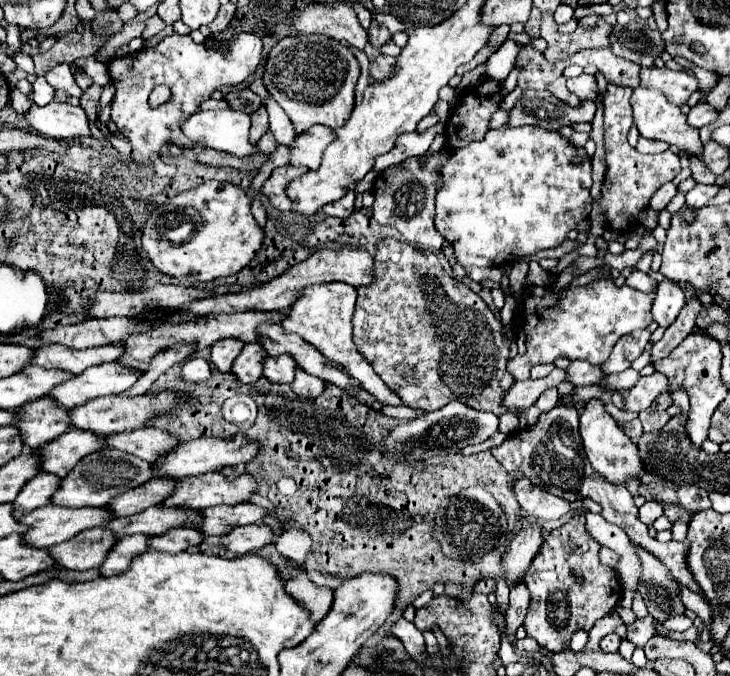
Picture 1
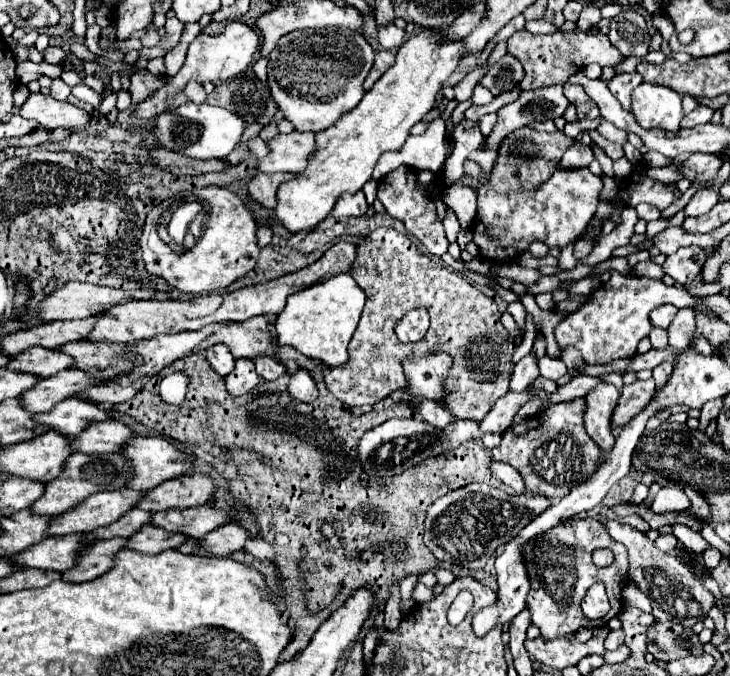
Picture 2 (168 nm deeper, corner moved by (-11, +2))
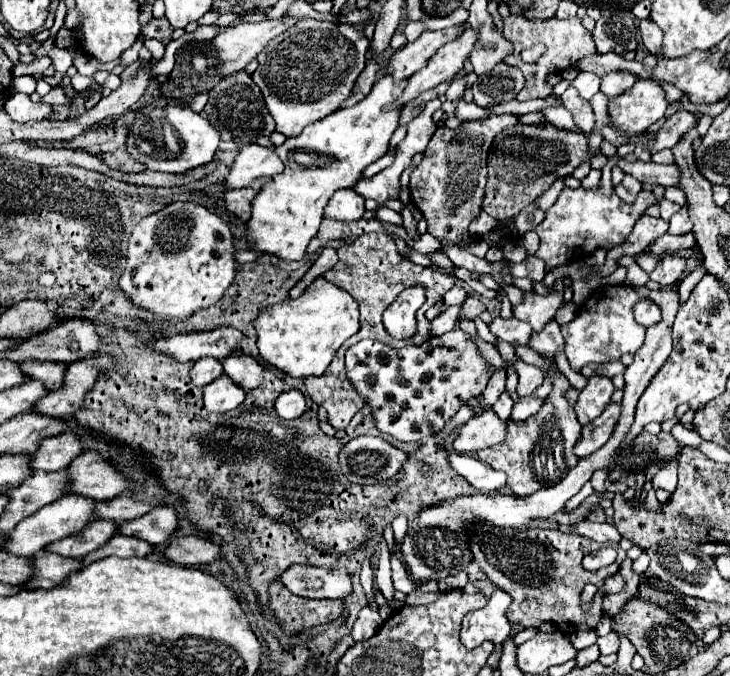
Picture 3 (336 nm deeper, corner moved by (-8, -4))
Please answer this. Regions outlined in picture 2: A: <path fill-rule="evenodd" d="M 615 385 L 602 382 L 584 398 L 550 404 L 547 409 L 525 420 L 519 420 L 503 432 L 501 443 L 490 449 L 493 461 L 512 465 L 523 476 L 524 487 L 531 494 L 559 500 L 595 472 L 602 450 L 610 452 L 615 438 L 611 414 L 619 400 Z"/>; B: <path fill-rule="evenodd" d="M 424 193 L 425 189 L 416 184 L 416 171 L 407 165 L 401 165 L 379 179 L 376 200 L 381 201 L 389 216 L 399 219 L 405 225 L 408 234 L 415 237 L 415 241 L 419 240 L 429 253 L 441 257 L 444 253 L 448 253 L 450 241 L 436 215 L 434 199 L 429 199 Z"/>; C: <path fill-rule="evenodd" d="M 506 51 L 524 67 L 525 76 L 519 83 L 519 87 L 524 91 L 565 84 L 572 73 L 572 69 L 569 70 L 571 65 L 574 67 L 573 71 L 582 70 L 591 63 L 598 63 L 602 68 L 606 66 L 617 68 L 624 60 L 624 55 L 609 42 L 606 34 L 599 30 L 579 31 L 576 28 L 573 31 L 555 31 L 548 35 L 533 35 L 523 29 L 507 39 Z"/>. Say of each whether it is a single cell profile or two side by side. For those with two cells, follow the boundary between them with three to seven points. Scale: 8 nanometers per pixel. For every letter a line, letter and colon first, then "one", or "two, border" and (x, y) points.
A: two, border (584, 398), (583, 424), (586, 433), (602, 449)
B: one
C: one

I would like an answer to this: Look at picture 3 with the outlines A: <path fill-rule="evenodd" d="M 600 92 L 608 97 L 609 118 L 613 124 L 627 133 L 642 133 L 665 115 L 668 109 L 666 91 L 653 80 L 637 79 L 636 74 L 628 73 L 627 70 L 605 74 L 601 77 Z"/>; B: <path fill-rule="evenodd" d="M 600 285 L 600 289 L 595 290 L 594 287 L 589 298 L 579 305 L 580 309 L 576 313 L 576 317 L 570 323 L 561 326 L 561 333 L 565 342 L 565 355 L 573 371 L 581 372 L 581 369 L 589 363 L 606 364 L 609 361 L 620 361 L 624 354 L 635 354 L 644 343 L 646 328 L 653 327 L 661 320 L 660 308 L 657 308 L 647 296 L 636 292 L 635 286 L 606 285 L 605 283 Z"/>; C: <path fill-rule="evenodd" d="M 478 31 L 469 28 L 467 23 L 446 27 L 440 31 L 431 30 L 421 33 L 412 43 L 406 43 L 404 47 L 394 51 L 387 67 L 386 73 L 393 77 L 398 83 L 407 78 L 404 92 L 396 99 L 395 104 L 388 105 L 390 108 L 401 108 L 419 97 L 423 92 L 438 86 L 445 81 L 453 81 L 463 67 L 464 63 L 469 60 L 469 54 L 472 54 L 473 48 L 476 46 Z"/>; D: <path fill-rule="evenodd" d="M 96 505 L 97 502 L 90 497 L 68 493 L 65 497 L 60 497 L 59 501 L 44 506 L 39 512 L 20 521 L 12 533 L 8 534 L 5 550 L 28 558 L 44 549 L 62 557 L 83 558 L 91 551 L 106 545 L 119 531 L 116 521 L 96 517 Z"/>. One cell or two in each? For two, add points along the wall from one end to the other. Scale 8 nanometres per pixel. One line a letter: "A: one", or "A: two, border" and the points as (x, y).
A: two, border (637, 79), (632, 86), (608, 99)
B: two, border (648, 300), (640, 300), (632, 308), (632, 315), (635, 320), (645, 328)
C: two, border (467, 27), (455, 38), (445, 43), (421, 68), (407, 78)
D: two, border (96, 519), (81, 532), (54, 540), (45, 548)

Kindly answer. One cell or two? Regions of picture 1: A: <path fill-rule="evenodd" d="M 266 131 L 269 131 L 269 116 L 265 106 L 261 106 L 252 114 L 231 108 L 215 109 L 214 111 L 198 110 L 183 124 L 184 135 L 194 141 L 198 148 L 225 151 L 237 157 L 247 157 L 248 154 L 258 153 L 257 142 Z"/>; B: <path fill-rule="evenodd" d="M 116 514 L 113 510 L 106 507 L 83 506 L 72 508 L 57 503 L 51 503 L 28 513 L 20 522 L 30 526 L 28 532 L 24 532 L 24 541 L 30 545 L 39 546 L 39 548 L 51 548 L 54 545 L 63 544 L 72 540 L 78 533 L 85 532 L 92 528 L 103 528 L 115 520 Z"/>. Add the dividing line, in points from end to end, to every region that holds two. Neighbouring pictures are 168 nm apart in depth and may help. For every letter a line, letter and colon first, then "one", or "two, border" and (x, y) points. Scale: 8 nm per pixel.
A: two, border (251, 114), (250, 138), (256, 142)
B: one

